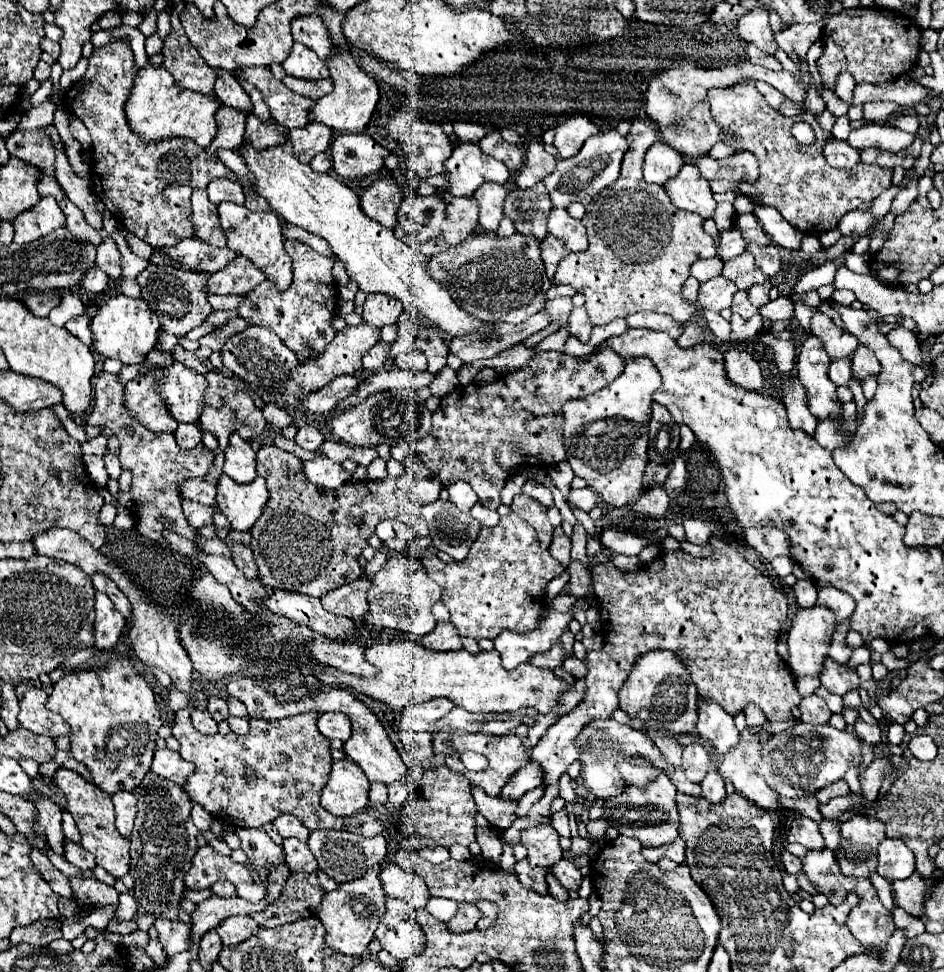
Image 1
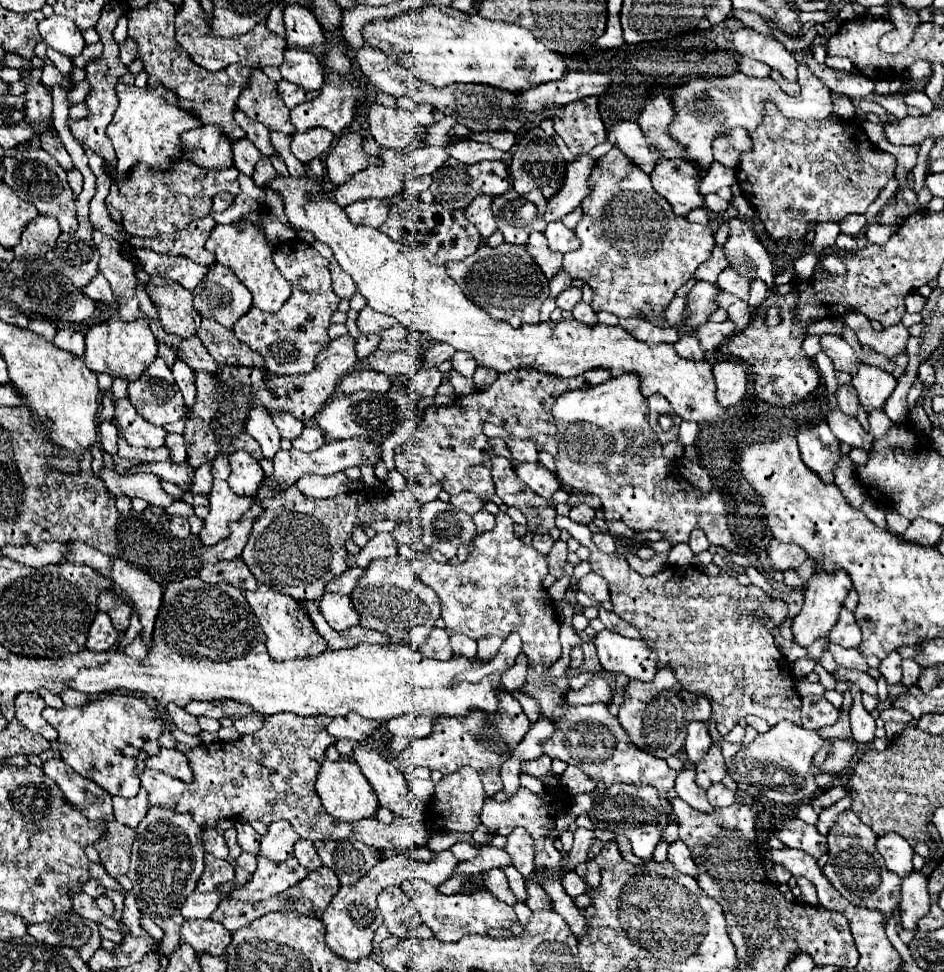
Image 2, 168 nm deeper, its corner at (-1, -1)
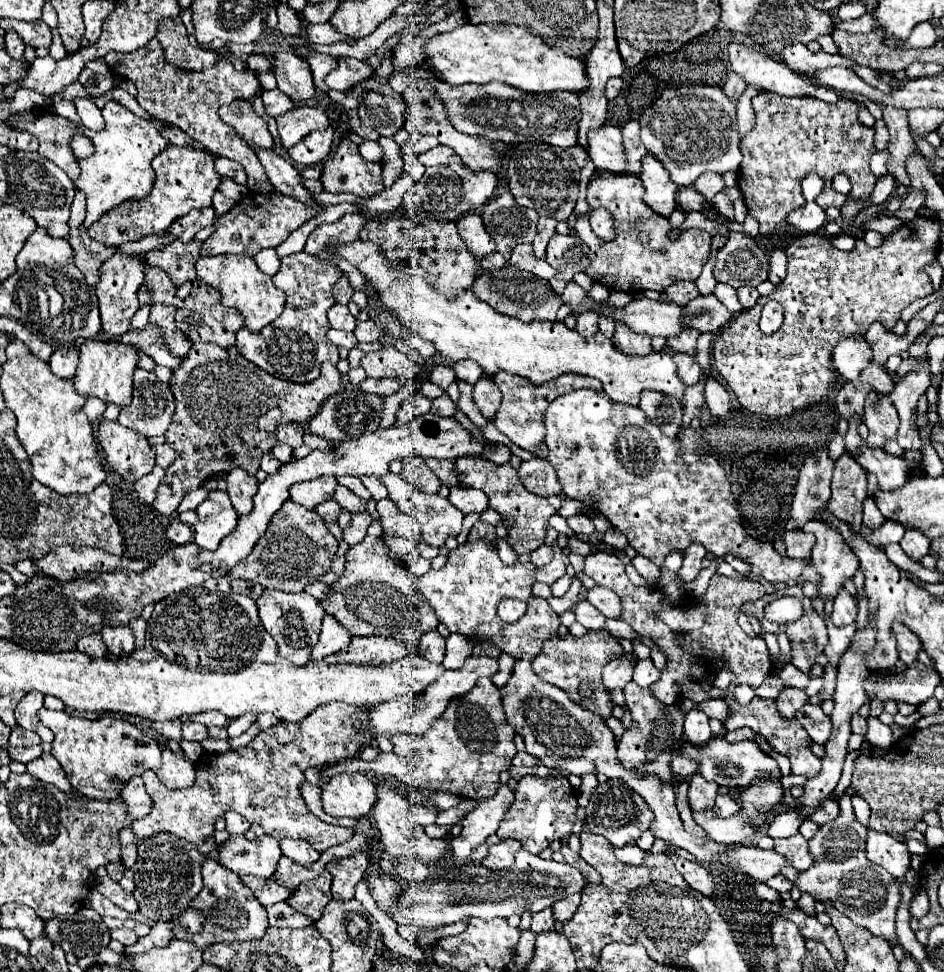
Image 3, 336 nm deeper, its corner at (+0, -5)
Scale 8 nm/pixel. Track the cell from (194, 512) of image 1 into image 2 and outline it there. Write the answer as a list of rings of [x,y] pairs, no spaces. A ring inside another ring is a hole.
[[[172,517],[170,531],[176,537],[188,537],[190,535],[190,523],[188,523],[188,519],[186,517]]]

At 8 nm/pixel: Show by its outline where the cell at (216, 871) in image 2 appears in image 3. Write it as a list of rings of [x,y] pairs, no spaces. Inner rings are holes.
[[[205,859],[203,861],[203,889],[201,893],[191,901],[191,909],[197,909],[203,913],[203,929],[201,933],[189,933],[179,925],[179,915],[173,917],[171,923],[171,931],[175,939],[187,939],[191,943],[195,943],[197,949],[205,951],[209,947],[209,943],[215,941],[253,941],[263,937],[263,933],[267,931],[269,923],[267,923],[267,911],[265,907],[255,899],[254,894],[241,883],[241,879],[225,869],[223,865],[219,865],[215,859]]]

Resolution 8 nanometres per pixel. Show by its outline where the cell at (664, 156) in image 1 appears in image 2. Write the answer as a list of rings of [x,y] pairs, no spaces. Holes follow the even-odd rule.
[[[622,121],[614,125],[608,133],[608,139],[616,143],[624,151],[624,155],[628,155],[632,163],[636,163],[648,175],[652,173],[656,161],[660,159],[660,151],[648,145],[648,139],[644,137],[640,125],[634,121]]]

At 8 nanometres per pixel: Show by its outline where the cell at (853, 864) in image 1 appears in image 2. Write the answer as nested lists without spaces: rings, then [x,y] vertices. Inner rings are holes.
[[[846,811],[838,817],[836,825],[828,831],[828,863],[824,865],[824,875],[834,883],[834,887],[856,905],[876,907],[888,919],[890,913],[900,903],[900,877],[892,877],[886,869],[884,859],[876,851],[878,835],[860,821],[854,811]]]

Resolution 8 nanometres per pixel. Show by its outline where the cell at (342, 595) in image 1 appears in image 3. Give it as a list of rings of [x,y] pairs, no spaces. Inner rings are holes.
[[[325,615],[323,619],[323,629],[319,635],[319,643],[313,647],[309,661],[317,663],[327,655],[339,653],[341,649],[345,649],[349,645],[351,635],[347,633],[347,629],[343,625],[339,625],[331,615]]]

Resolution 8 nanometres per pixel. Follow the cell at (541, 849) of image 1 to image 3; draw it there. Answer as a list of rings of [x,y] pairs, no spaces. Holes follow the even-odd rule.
[[[503,839],[501,843],[489,847],[487,857],[481,861],[487,869],[509,869],[515,861],[515,853],[521,849],[521,843],[515,839]]]

